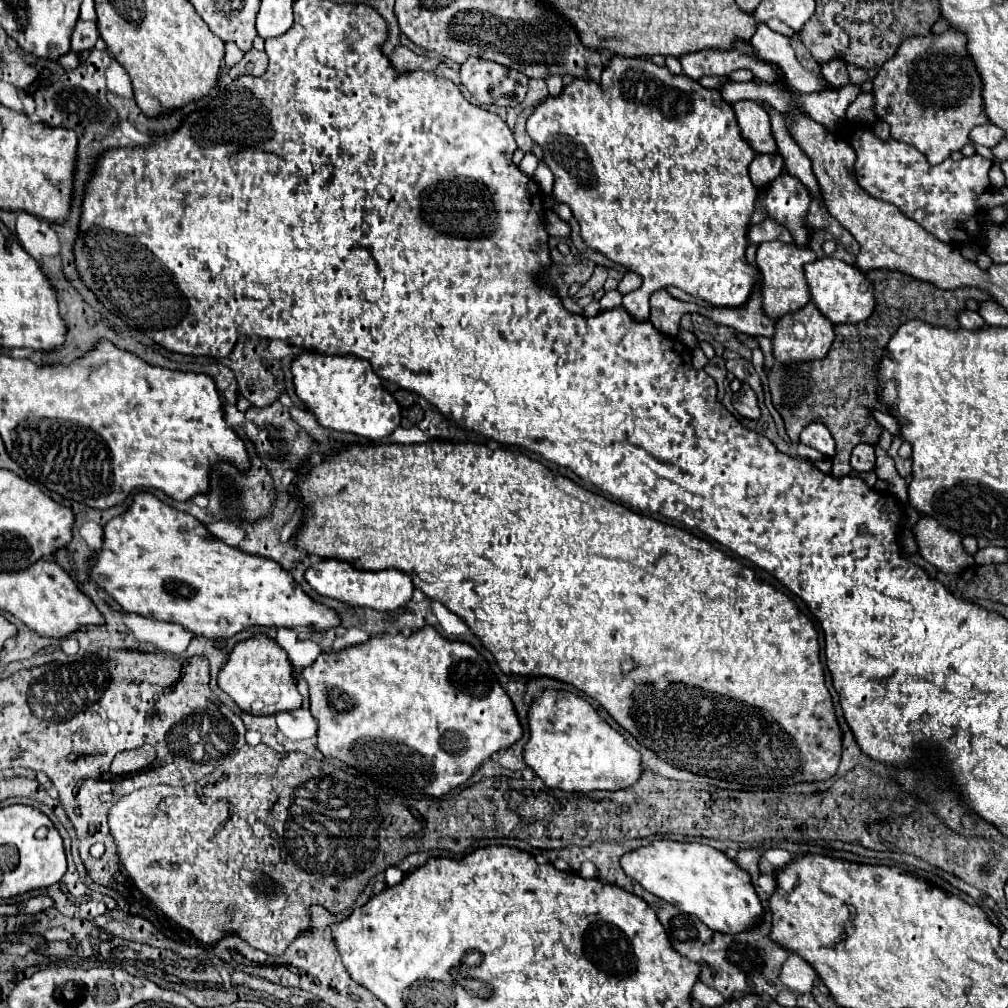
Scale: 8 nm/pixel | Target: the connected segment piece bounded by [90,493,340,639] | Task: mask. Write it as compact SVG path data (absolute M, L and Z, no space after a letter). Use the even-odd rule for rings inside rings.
M138 493L138 495L134 497L132 507L130 507L124 515L114 517L112 521L108 521L108 525L104 527L104 545L102 545L102 549L100 549L98 563L92 567L90 577L98 583L98 587L102 587L106 593L110 593L110 595L122 605L124 611L128 611L128 613L138 613L138 615L142 615L142 617L150 617L150 619L158 619L158 621L180 623L182 627L186 627L186 629L192 631L194 635L202 635L202 637L206 637L206 639L220 639L220 637L228 639L228 637L232 637L232 635L236 635L236 633L240 633L240 631L244 631L244 629L248 629L248 627L302 627L302 625L304 625L304 627L312 627L312 629L316 629L316 631L328 631L328 629L340 625L340 615L338 615L334 609L330 609L330 607L326 607L326 605L322 605L322 603L310 599L310 597L302 591L302 587L292 579L292 575L290 575L288 571L284 571L276 561L264 559L264 557L260 557L260 555L248 555L248 553L244 553L244 551L240 551L240 549L236 549L236 547L226 545L224 541L220 541L220 539L216 539L214 535L210 535L208 529L206 529L198 519L194 519L192 515L182 513L182 511L178 511L178 509L174 509L174 507L170 507L170 505L166 505L166 503L162 503L162 501L160 501L158 497L154 497L152 493ZM220 619L224 619L224 621L228 623L226 629L222 629L222 627L218 625Z

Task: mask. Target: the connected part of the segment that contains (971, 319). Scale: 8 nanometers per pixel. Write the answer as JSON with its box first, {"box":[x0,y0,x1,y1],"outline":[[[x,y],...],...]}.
{"box":[960,311,986,331],"outline":[[[964,311],[964,313],[960,313],[960,325],[962,325],[964,329],[976,331],[976,329],[982,329],[986,323],[984,323],[984,319],[982,319],[978,313]]]}

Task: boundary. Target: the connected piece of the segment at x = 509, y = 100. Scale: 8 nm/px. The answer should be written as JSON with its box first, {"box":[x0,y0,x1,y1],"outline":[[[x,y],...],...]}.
{"box":[460,57,528,107],"outline":[[[468,57],[460,69],[462,85],[482,105],[516,107],[528,91],[528,77],[494,61]]]}

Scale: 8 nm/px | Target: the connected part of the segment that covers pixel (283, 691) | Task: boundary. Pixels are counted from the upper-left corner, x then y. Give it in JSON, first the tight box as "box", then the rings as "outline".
{"box":[218,633,302,715],"outline":[[[262,633],[238,643],[232,649],[228,661],[218,673],[218,685],[238,703],[240,709],[252,715],[276,715],[270,711],[294,711],[302,705],[302,695],[296,689],[296,681],[292,677],[292,663],[288,661],[288,655],[276,641]]]}

